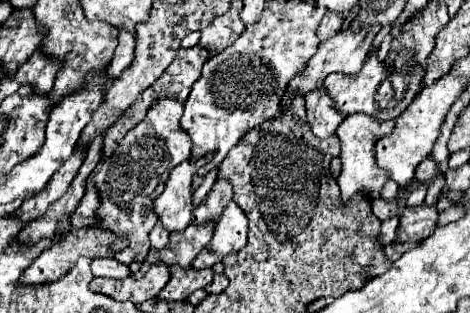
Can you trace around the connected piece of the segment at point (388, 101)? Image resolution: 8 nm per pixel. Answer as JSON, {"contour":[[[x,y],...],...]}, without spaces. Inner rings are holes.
{"contour":[[[404,49],[404,67],[400,71],[390,73],[384,63],[378,61],[376,51],[372,55],[368,55],[364,67],[360,73],[356,75],[344,75],[344,73],[330,73],[324,79],[324,85],[330,93],[330,97],[334,99],[336,107],[344,113],[370,113],[372,117],[378,117],[378,121],[386,121],[386,119],[396,119],[410,103],[412,99],[420,93],[422,89],[422,79],[424,79],[424,67],[414,59],[414,53],[410,53],[408,49]]]}

